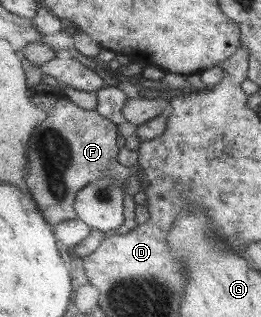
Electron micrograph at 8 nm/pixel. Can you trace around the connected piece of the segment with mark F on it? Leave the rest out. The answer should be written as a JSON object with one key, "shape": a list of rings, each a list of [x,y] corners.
{"shape":[[[57,95],[54,110],[34,129],[30,138],[30,166],[26,175],[26,188],[41,207],[50,224],[78,219],[75,202],[78,193],[94,181],[116,177],[128,180],[141,172],[140,166],[120,164],[118,148],[119,129],[116,123],[102,116],[97,110],[84,110],[70,99]]]}

